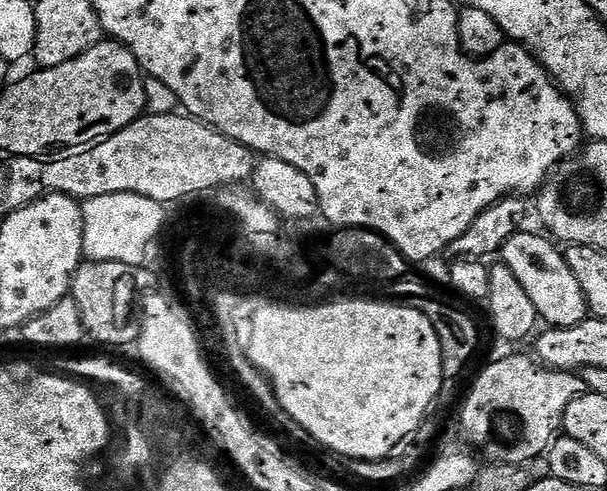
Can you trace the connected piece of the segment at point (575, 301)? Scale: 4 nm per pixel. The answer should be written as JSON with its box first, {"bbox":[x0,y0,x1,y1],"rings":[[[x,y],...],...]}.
{"bbox":[501,233,589,327],"rings":[[[527,233],[514,234],[505,243],[501,251],[502,265],[508,266],[513,276],[517,276],[521,288],[529,292],[533,308],[537,308],[540,319],[544,323],[547,321],[548,327],[576,326],[587,321],[589,311],[585,292],[581,292],[581,284],[577,284],[577,276],[573,276],[573,268],[569,268],[564,251],[550,237],[542,233],[541,235]]]}

